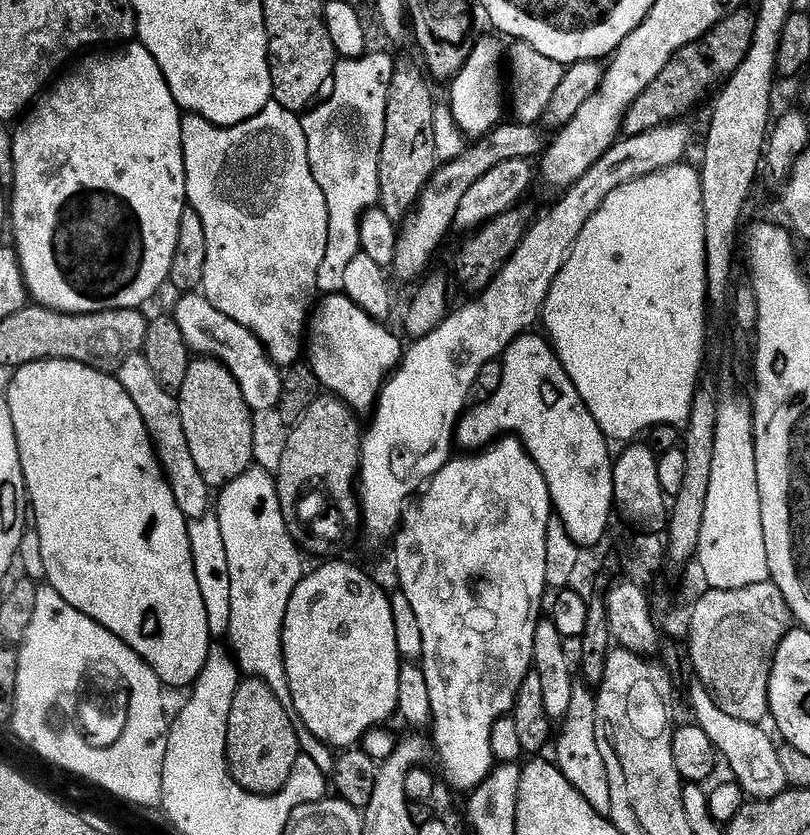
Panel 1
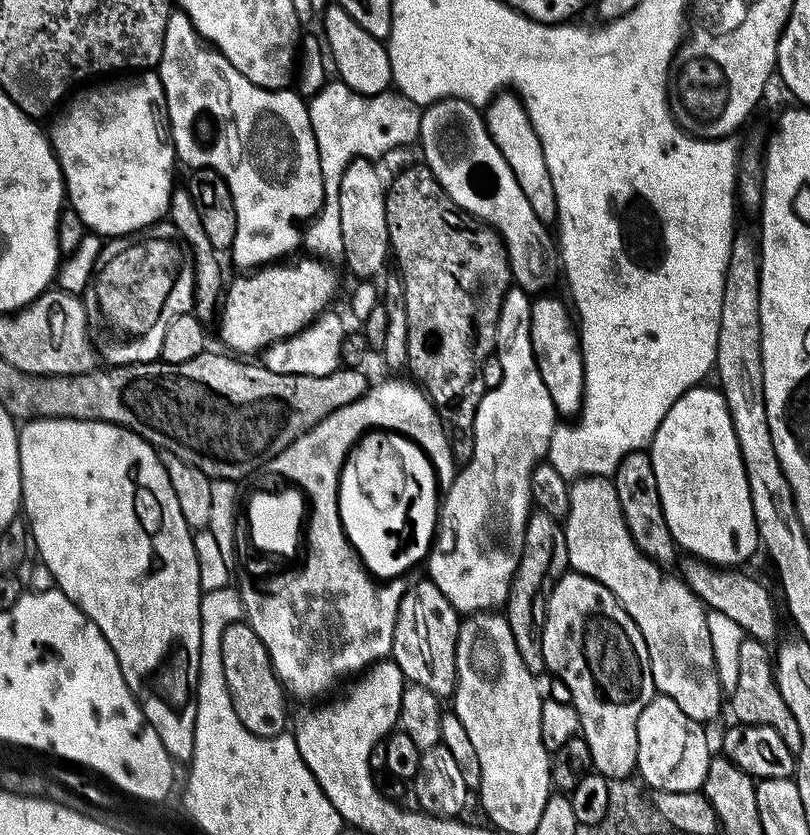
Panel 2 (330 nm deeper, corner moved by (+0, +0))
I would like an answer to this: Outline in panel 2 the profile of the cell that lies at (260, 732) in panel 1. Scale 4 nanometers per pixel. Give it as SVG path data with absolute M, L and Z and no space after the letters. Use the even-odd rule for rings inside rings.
M241 622L226 626L222 634L222 671L226 674L226 686L230 690L230 702L234 702L238 722L242 722L242 726L255 736L285 735L289 697L276 676L266 646L262 646L262 638L254 634L251 624Z

